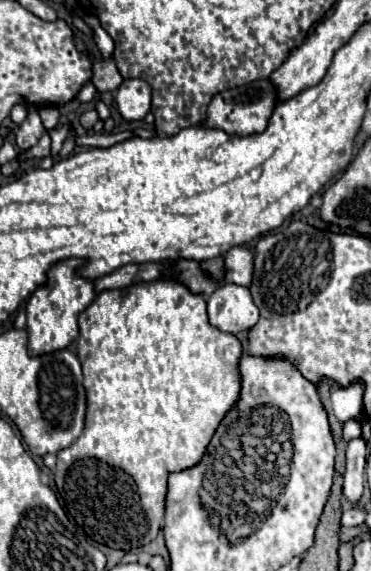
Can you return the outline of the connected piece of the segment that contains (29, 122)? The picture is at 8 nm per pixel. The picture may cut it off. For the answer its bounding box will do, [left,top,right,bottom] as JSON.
[17,113,45,151]

